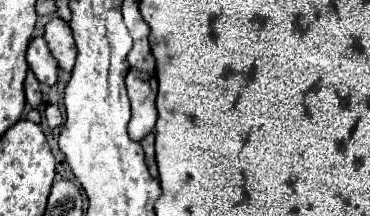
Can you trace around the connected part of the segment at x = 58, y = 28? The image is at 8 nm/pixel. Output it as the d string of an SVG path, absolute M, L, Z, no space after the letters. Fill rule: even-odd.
M53 16L45 24L45 36L43 38L45 38L51 54L59 62L59 68L71 70L73 64L75 64L77 48L75 48L75 42L73 42L73 34L71 34L69 24L65 20L61 20L59 16Z

